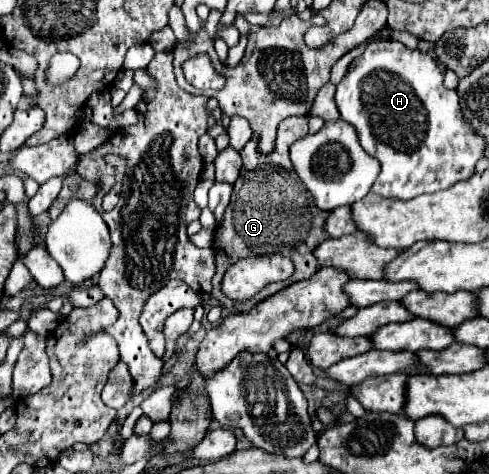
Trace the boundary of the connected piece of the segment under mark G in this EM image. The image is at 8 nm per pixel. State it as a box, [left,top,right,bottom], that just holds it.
[212,116,330,312]

